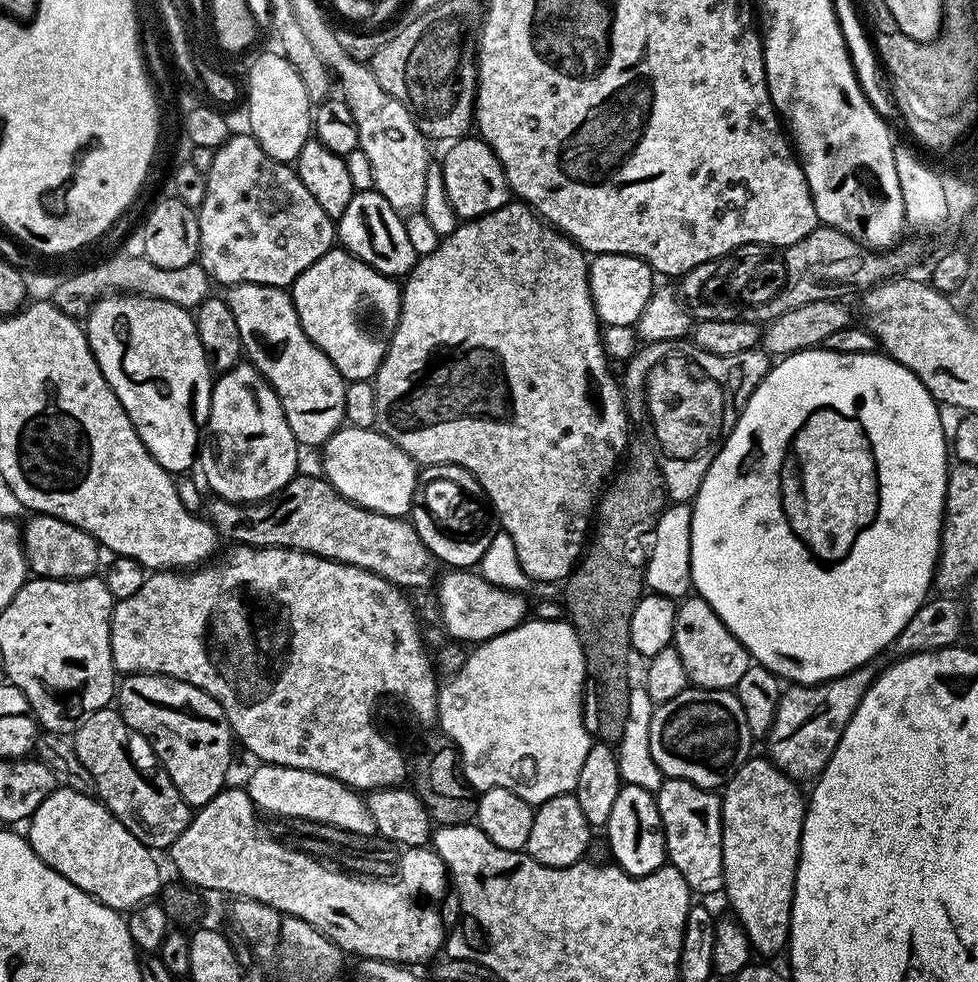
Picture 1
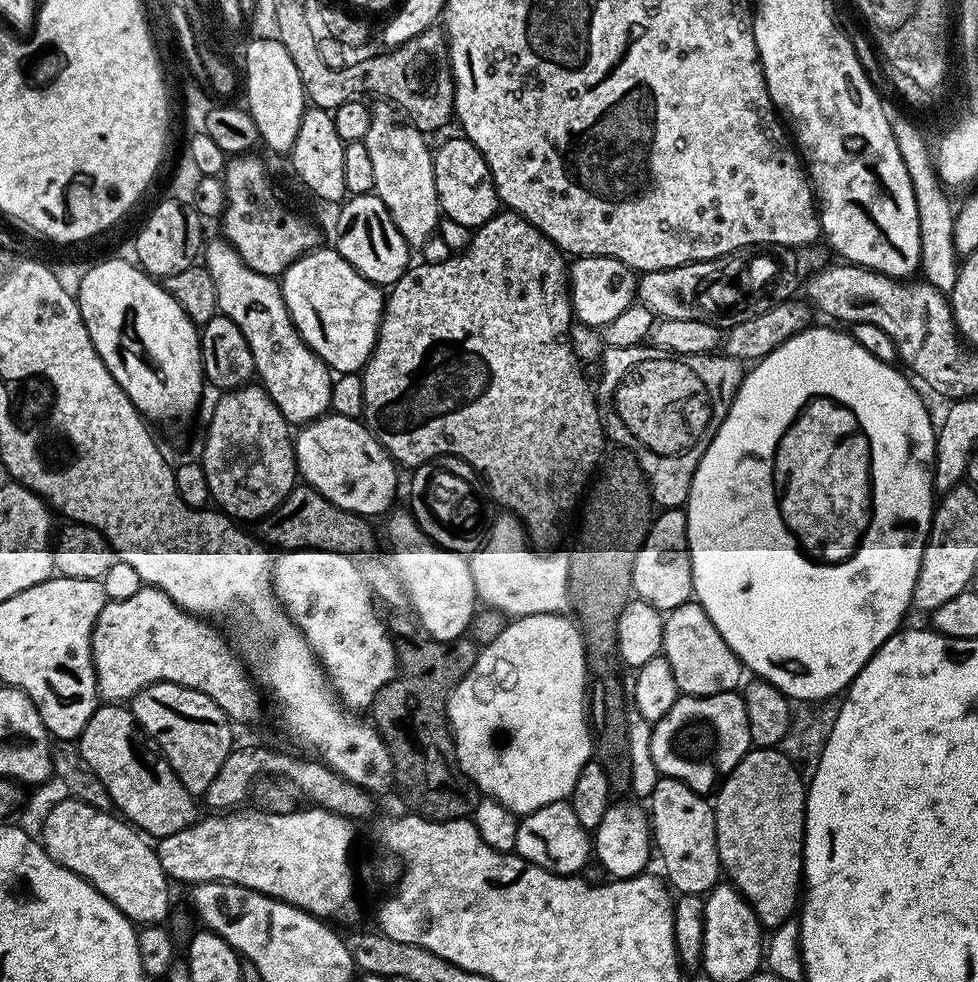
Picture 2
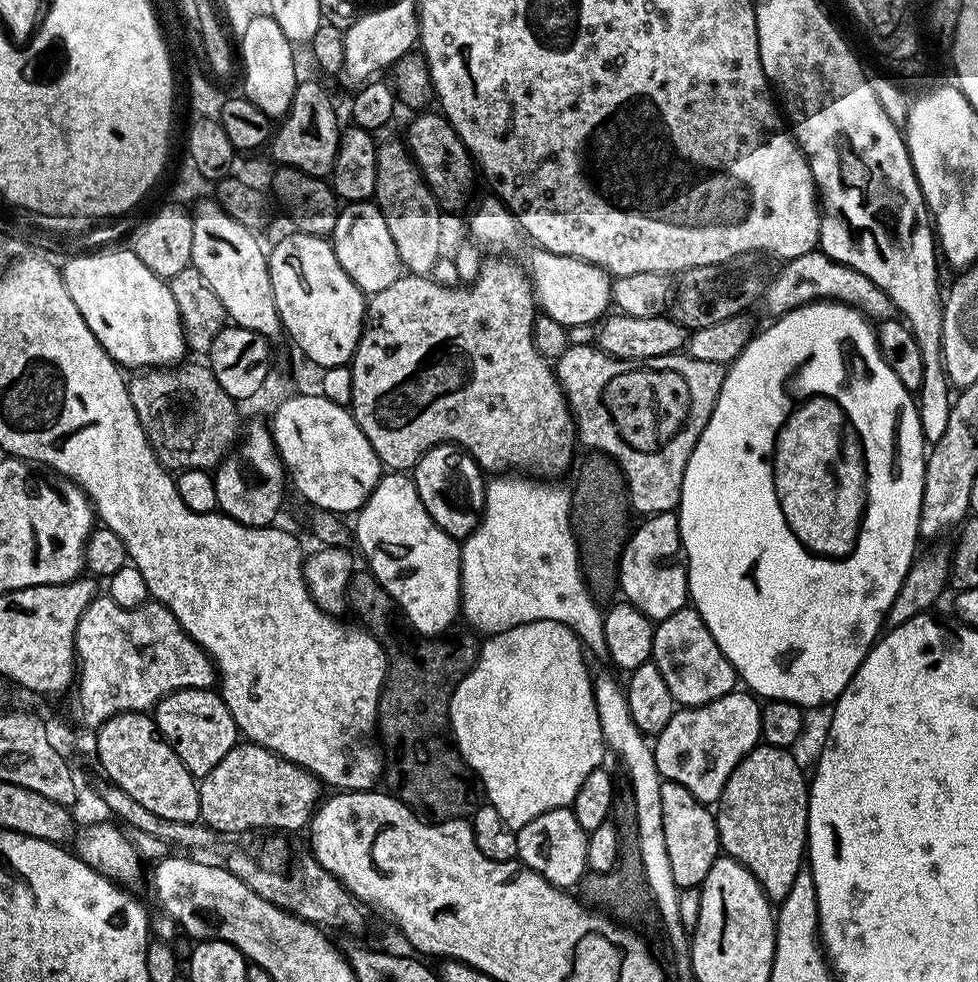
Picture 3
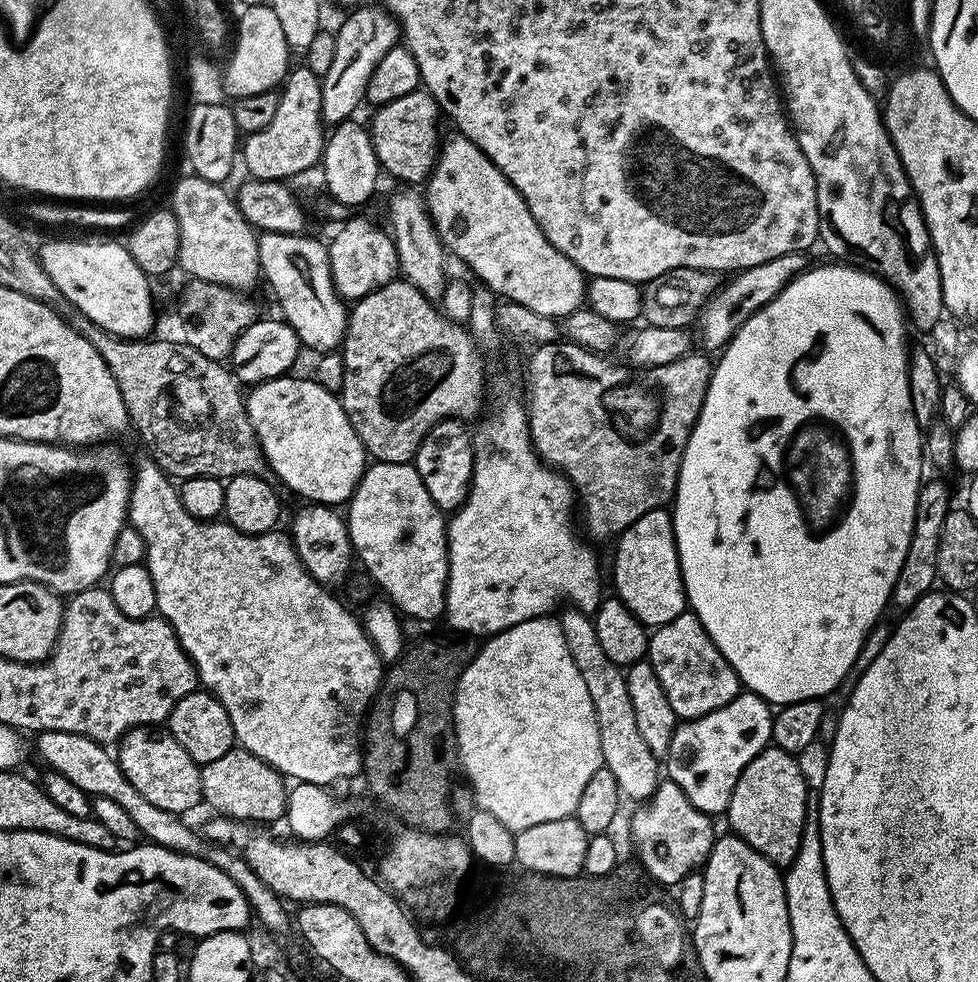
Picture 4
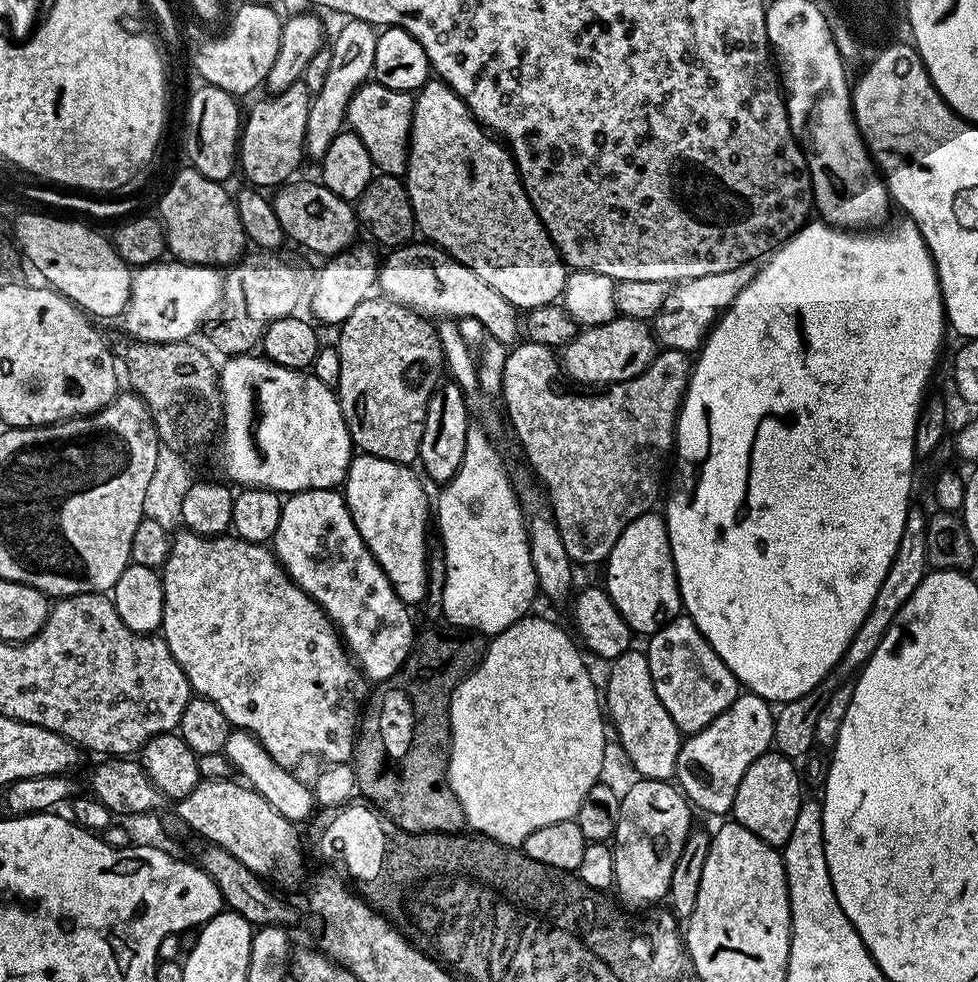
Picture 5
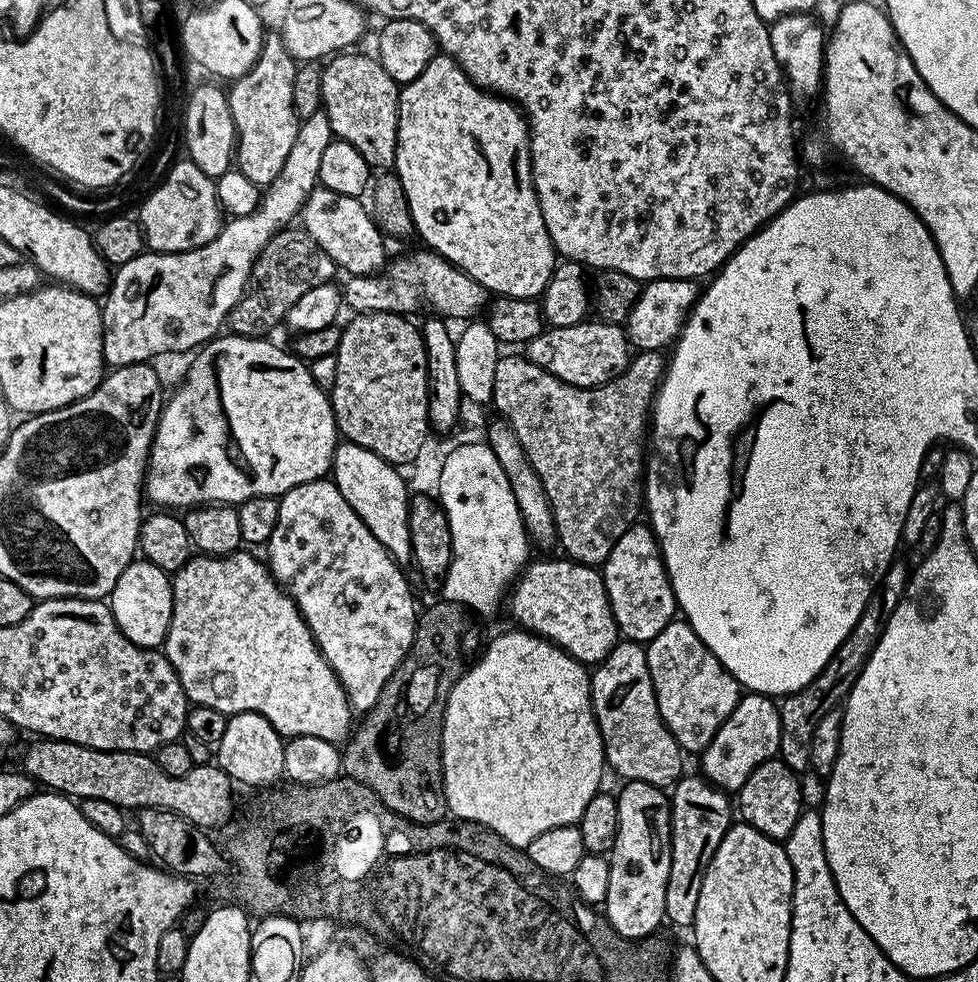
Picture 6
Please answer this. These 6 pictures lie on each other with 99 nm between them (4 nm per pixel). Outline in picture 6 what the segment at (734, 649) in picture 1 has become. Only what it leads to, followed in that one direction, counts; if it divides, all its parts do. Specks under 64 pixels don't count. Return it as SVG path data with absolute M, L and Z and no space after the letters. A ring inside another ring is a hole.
M673 619L671 624L667 624L653 640L646 644L646 662L650 666L650 682L654 682L654 694L658 702L658 710L662 714L662 722L674 734L678 746L685 753L699 754L718 734L722 722L730 718L734 706L742 695L742 685L733 678L722 666L722 662L707 648L698 638L698 634L683 619Z

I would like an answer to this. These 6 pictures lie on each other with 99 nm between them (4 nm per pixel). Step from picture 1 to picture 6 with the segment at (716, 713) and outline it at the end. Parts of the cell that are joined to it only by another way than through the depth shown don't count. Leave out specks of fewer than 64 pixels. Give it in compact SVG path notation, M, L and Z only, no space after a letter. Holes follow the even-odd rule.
M759 694L741 695L734 706L730 718L722 722L718 734L699 753L699 771L704 779L723 788L729 794L739 793L740 787L750 778L750 774L764 760L773 759L780 750L780 709L771 696Z

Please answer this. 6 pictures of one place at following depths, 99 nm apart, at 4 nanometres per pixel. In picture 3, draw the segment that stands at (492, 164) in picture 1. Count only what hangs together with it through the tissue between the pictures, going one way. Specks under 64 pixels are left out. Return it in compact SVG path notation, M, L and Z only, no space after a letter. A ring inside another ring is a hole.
M424 110L413 116L416 117L408 124L406 147L420 175L439 201L441 209L462 207L472 192L472 179L478 176L468 147L464 145L460 135L452 129L451 122L439 111Z

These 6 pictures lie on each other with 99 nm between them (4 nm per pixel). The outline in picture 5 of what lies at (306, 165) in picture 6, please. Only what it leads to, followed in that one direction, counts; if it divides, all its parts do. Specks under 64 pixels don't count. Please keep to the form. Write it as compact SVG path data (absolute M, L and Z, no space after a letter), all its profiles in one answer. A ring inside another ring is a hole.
M347 19L344 26L339 30L334 42L331 41L332 50L329 73L326 74L325 85L322 90L315 93L309 101L307 114L307 132L305 138L305 153L314 160L321 160L329 149L334 138L343 131L346 124L348 106L350 98L356 93L361 84L365 83L370 77L374 62L374 49L377 45L377 31L373 25L364 23L361 20ZM177 260L156 261L135 269L131 280L131 294L122 313L122 321L130 338L141 342L168 343L191 339L199 327L205 325L216 307L224 288L223 271L215 265L188 264Z

